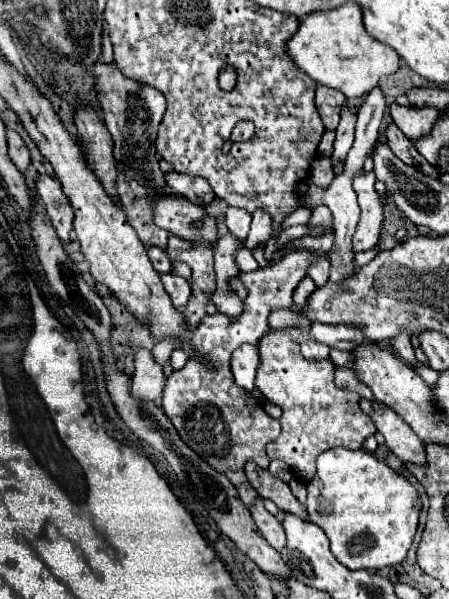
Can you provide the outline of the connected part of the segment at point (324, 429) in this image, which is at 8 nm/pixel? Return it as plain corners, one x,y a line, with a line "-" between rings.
269,331
259,341
259,353
261,365
255,385
267,401
283,409
279,419
283,427
281,435
267,445
269,459
285,461
297,473
297,477
309,481
315,475
315,459
323,451
335,447
361,449
363,439
375,433
375,425
359,407
361,397
335,387
333,363
329,359
303,359
299,345
291,343
291,339
283,339
283,335
275,335
275,331

